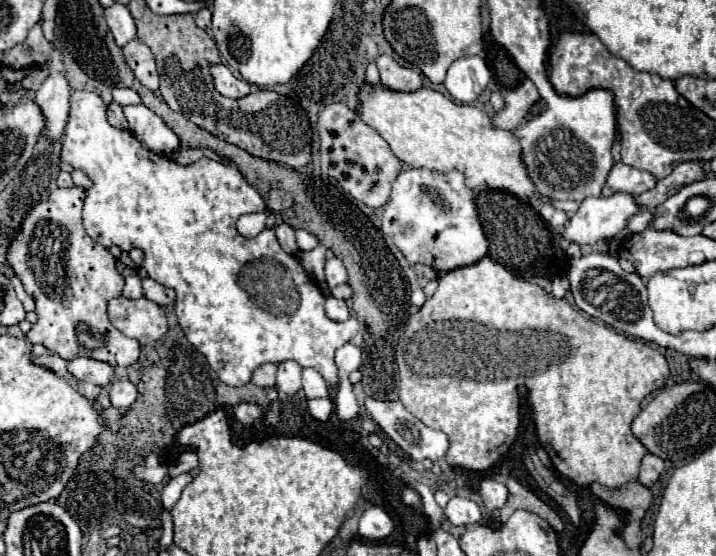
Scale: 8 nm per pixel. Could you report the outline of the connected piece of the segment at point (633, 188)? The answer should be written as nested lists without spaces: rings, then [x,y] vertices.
[[[614,163],[606,185],[602,189],[604,197],[610,197],[610,193],[618,193],[618,191],[626,191],[626,193],[634,193],[634,197],[638,197],[640,193],[652,189],[656,185],[656,177],[650,171],[640,171],[634,169],[630,165],[624,163]]]

